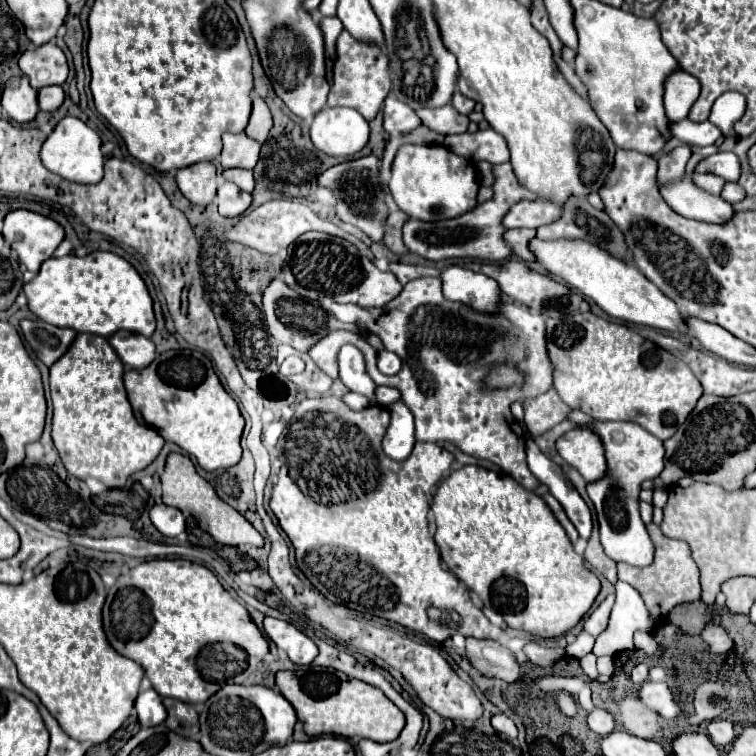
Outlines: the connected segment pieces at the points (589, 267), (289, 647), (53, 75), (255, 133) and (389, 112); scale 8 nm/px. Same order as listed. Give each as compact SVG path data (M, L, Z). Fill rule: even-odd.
M538 237L530 239L528 247L534 253L536 261L542 263L542 267L550 275L560 277L562 281L566 281L566 285L592 299L610 317L636 325L650 325L664 331L680 331L680 325L684 325L684 315L678 311L674 301L670 301L652 281L648 281L636 265L620 261L606 249L590 245L584 239L542 241Z
M266 617L264 631L276 643L276 647L282 649L290 657L290 661L296 665L310 665L314 661L314 657L318 655L316 643L312 639L308 639L302 631L298 631L292 623L286 623L286 621L274 619L274 617Z
M46 43L36 51L22 53L20 69L28 75L34 89L42 89L46 85L62 85L68 77L66 55L54 43Z
M254 95L252 115L250 115L250 123L246 127L246 135L254 137L258 143L264 143L268 137L270 125L272 125L272 115L270 115L268 105L258 95Z
M386 97L384 101L384 129L390 135L400 135L400 133L410 133L420 125L418 115L414 109L404 105L402 101L394 97Z

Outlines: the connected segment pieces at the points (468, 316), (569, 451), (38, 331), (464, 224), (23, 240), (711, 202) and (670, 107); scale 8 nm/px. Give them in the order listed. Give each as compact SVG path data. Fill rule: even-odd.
M420 277L420 279L414 279L414 281L410 281L410 283L406 283L406 287L402 289L402 293L394 299L394 301L390 301L386 307L384 307L384 315L382 315L382 309L360 309L360 307L356 307L356 305L332 305L332 315L336 317L336 319L340 319L342 323L362 323L370 333L374 333L374 335L378 335L382 341L384 341L384 345L386 345L386 349L388 351L394 351L396 355L400 355L400 359L404 361L402 363L402 371L398 373L398 375L386 376L382 375L378 369L376 369L376 351L368 345L368 341L366 338L360 334L354 334L352 331L330 331L326 337L322 337L316 345L314 345L314 349L308 349L308 355L310 355L310 359L326 373L326 375L330 375L332 379L336 379L338 377L338 361L336 361L336 357L338 357L338 351L340 351L340 347L342 345L346 345L346 343L352 343L352 345L356 345L362 353L364 353L364 359L366 359L366 369L368 369L368 373L374 381L376 381L376 385L388 385L388 387L394 387L394 389L398 389L400 391L400 395L402 395L402 401L410 407L410 411L414 413L414 419L416 419L416 439L418 441L432 441L432 443L436 443L436 441L450 441L450 443L454 443L454 445L458 445L464 453L468 453L468 455L472 455L472 457L478 457L478 459L488 459L488 461L492 461L492 463L496 463L498 467L502 467L502 471L504 473L508 473L510 477L514 477L520 485L524 485L526 489L530 489L530 491L534 491L534 489L538 489L538 485L540 485L540 481L530 473L530 469L528 469L528 465L526 465L526 453L524 453L524 449L526 449L526 441L524 441L524 427L520 425L520 423L516 423L516 419L512 417L512 413L510 413L510 403L512 401L518 401L518 399L524 399L524 397L536 397L536 395L542 395L542 393L546 393L550 387L552 387L552 381L554 381L554 365L552 365L552 361L550 361L550 357L548 357L548 349L546 349L546 321L544 321L544 317L540 317L538 315L538 321L536 321L536 317L534 315L530 315L528 313L528 309L526 307L522 307L522 305L518 305L518 303L502 303L502 307L500 307L500 313L492 313L492 315L488 315L488 313L478 313L478 311L474 311L474 309L470 309L470 307L466 307L466 305L462 305L462 303L454 303L454 301L448 301L448 299L444 299L444 295L442 295L442 283L440 283L440 279L438 277ZM446 307L452 307L454 309L454 315L458 313L460 315L460 311L462 311L462 317L454 317L454 319L444 319L444 317L440 317L440 315L430 315L430 311L442 311L442 309L446 309ZM426 315L430 315L430 317L434 317L434 323L450 323L450 325L434 325L436 329L446 329L448 333L452 333L452 341L438 341L438 333L434 333L434 327L430 325L430 323L418 323L418 321L414 321L416 317L426 317ZM498 361L506 361L506 363L514 363L522 373L524 373L524 377L526 377L526 381L520 385L520 387L512 387L512 389L486 389L486 385L484 385L484 377L486 377L486 373L490 373L496 365L498 365Z
M590 429L568 431L558 439L556 445L558 445L558 453L572 467L576 467L588 483L596 481L606 471L602 441Z
M40 319L22 321L20 327L22 327L24 339L36 351L38 359L48 367L66 353L66 349L70 347L70 343L76 337L74 329L60 329L60 327L48 325Z
M502 163L502 165L494 165L494 175L496 175L496 183L494 183L494 197L490 201L486 201L484 205L478 205L476 209L448 219L448 221L416 221L410 219L404 229L402 229L402 239L404 245L412 251L418 253L420 257L428 259L428 261L442 261L442 259L454 259L454 257L510 257L510 249L506 249L506 243L502 241L502 233L506 231L502 225L502 217L506 215L506 209L510 209L512 203L520 201L520 199L536 199L536 193L532 193L530 189L526 189L524 185L518 183L514 169L510 163Z
M16 209L6 213L2 235L18 253L20 263L24 263L28 271L38 273L42 261L52 257L64 239L64 229L44 215Z
M684 175L678 181L672 183L658 183L662 199L680 215L688 219L698 221L710 221L710 223L726 223L734 209L730 203L726 203L722 197L710 195L704 189L700 189L690 175Z
M672 71L664 81L664 109L674 123L688 117L690 107L700 95L700 81L686 71Z

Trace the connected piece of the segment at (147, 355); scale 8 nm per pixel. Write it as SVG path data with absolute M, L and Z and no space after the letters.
M116 331L108 341L124 367L142 369L150 365L150 361L154 361L156 347L148 337L142 337L132 331Z

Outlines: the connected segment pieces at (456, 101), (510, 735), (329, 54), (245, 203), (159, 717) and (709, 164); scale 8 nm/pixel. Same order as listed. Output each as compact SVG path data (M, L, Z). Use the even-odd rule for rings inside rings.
M454 93L454 97L452 97L452 105L454 105L458 111L462 111L464 115L468 115L468 113L474 109L474 101L468 99L468 97L464 97L462 93Z
M503 713L494 715L491 718L491 724L498 736L506 740L513 740L518 736L518 729L514 721Z
M324 17L320 25L326 37L326 69L330 69L336 59L336 39L342 33L342 23L338 21L338 17Z
M224 181L218 187L218 211L220 211L220 215L238 217L250 207L250 203L252 203L250 193L244 193L234 183Z
M147 677L143 678L140 685L138 699L136 699L136 711L138 711L138 721L142 727L160 725L166 719L162 697L154 691Z
M714 153L706 159L702 159L694 171L696 173L714 173L718 177L724 177L726 181L738 181L740 161L738 161L738 157L734 157L734 153Z

